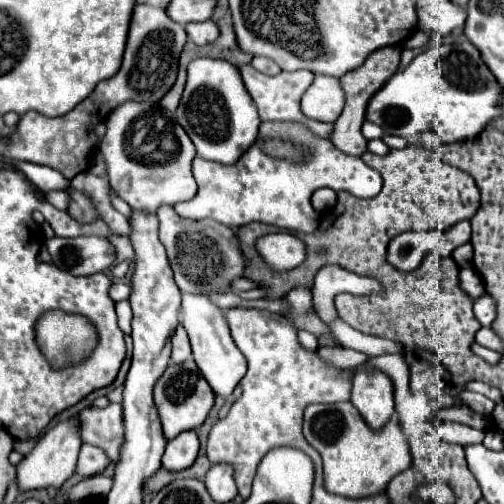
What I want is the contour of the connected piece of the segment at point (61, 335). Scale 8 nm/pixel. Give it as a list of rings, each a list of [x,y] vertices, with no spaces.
[[[52,310],[40,316],[36,342],[48,362],[60,368],[84,360],[96,344],[96,332],[84,316],[68,316],[62,310]]]

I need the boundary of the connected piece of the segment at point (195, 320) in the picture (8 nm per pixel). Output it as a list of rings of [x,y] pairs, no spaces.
[[[184,294],[182,296],[182,326],[188,332],[190,344],[192,344],[192,356],[194,362],[198,364],[200,372],[212,386],[212,390],[218,396],[228,398],[232,390],[238,386],[238,382],[246,374],[246,358],[234,344],[230,336],[230,328],[224,318],[224,310],[220,310],[208,296],[198,296],[198,294]]]

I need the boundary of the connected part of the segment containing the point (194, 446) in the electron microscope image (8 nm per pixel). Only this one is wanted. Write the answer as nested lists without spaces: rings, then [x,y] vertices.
[[[196,430],[182,432],[168,442],[162,458],[162,466],[166,470],[184,470],[194,464],[198,450],[200,450],[200,442]]]

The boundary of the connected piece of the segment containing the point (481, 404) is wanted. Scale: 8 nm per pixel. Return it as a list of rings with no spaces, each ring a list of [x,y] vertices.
[[[462,390],[458,398],[464,403],[465,406],[474,412],[484,413],[485,411],[493,411],[495,407],[495,403],[490,399],[479,393],[468,390]]]

